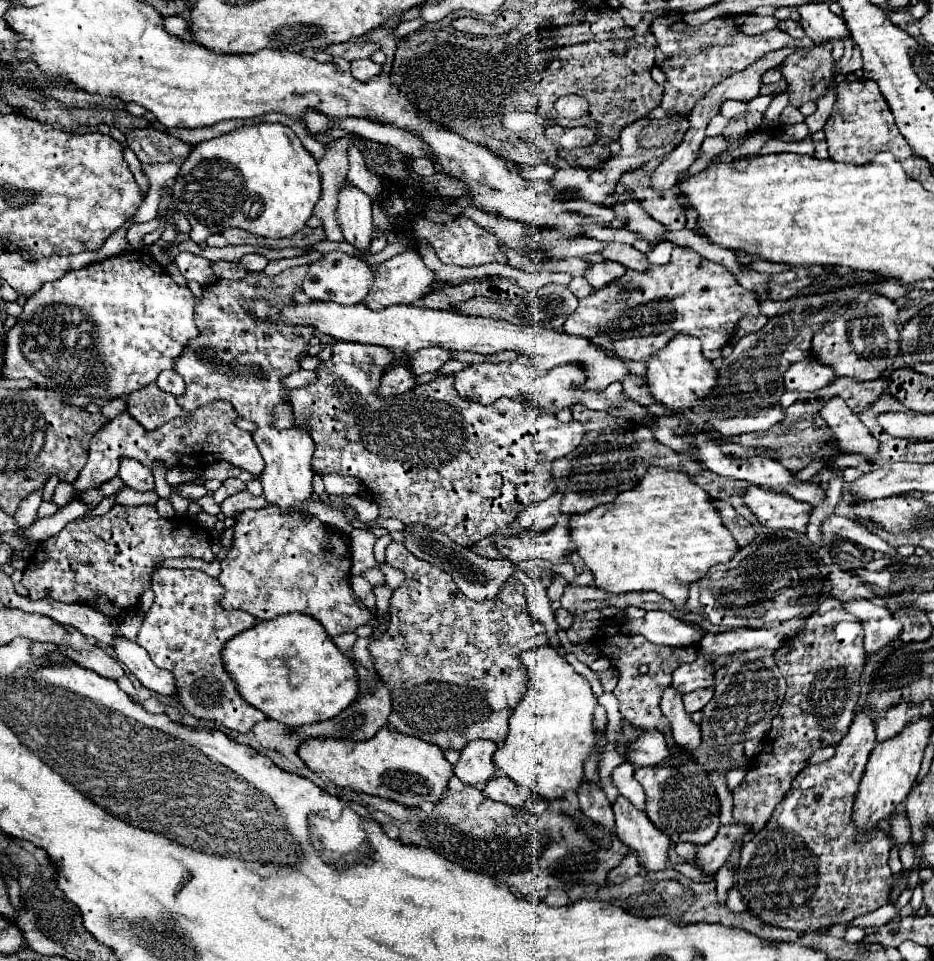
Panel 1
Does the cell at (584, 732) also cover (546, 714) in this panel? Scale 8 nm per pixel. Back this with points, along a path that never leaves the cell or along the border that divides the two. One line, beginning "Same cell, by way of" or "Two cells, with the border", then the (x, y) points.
Same cell, by way of (563, 727)

